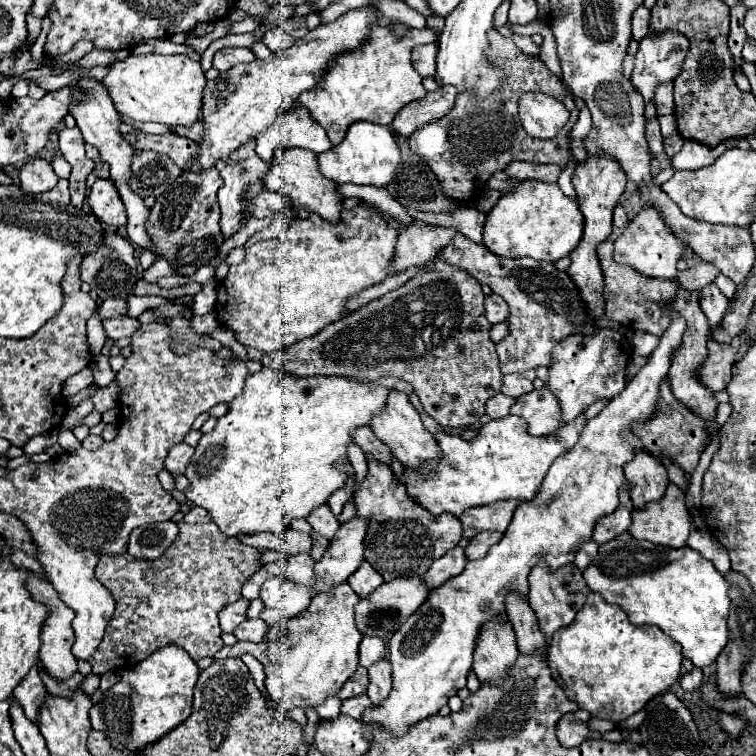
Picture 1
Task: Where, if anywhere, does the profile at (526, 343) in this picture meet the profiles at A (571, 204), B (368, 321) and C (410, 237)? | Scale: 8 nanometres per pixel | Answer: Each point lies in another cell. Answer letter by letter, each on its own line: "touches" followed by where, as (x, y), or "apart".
A: touches (516, 257)
B: touches (462, 269)
C: touches (449, 243)

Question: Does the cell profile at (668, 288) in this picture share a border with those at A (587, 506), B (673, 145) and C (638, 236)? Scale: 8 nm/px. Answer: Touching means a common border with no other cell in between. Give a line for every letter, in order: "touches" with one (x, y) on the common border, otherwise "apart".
A: touches (666, 326)
B: apart
C: touches (636, 270)

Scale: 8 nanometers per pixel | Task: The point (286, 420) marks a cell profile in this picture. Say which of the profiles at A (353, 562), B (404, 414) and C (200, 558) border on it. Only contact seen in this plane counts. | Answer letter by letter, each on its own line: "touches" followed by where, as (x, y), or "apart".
A: apart
B: touches (381, 409)
C: touches (214, 522)

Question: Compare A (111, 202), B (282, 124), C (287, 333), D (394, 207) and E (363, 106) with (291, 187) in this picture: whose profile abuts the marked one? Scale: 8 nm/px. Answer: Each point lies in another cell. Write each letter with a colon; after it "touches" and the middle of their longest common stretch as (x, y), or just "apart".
A: apart
B: touches (292, 147)
C: touches (324, 218)
D: touches (339, 192)
E: apart

